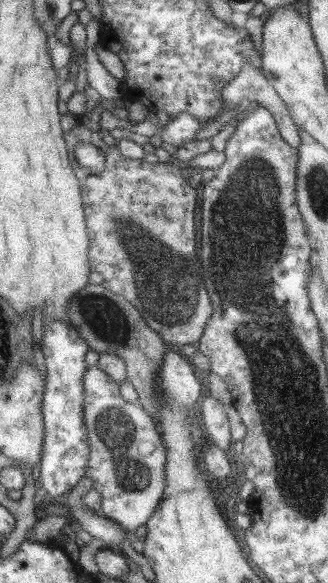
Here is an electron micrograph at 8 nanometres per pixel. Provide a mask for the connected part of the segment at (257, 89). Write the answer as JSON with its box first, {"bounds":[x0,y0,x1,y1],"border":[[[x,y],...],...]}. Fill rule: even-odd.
{"bounds":[220,64,300,149],"border":[[[251,64],[243,65],[239,74],[220,89],[220,94],[225,108],[237,107],[245,99],[251,104],[251,110],[259,107],[267,109],[273,115],[281,139],[296,149],[300,140],[296,130],[298,127],[291,120],[277,92],[265,80],[262,71]]]}

